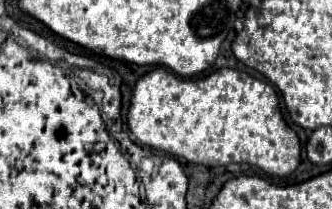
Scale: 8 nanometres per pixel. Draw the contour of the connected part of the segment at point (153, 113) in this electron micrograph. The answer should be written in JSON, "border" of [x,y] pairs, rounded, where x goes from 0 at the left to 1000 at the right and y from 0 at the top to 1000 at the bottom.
{"border":[[[690,321],[611,368],[539,368],[509,330],[437,349],[401,416],[383,608],[425,703],[461,703],[617,799],[750,780],[816,837],[870,837],[901,789],[901,656],[852,579],[810,397]]]}

